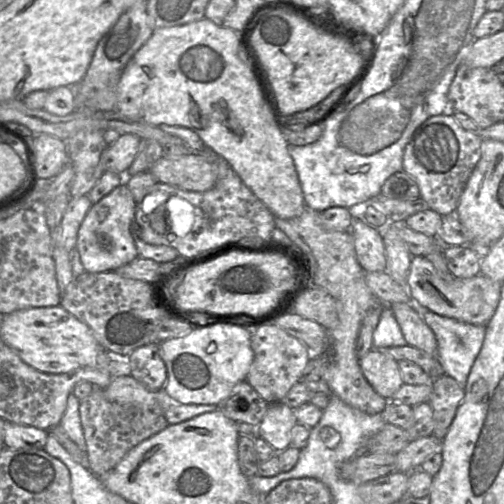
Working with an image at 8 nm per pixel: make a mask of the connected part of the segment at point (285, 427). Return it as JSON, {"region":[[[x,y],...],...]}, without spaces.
{"region":[[[283,403],[270,404],[259,425],[259,437],[280,453],[291,446],[297,423],[295,409]]]}

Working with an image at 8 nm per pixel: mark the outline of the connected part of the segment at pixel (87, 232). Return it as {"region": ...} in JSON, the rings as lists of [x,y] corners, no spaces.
{"region":[[[120,184],[92,205],[80,225],[76,243],[86,272],[115,271],[139,257],[131,234],[136,205],[137,202],[126,184]]]}

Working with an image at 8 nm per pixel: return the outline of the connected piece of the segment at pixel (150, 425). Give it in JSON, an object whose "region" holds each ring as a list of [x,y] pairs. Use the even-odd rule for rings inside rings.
{"region":[[[94,387],[92,393],[80,401],[79,411],[89,470],[97,477],[110,472],[131,449],[169,425],[165,413],[155,413],[137,405],[109,401],[104,389],[99,387]]]}

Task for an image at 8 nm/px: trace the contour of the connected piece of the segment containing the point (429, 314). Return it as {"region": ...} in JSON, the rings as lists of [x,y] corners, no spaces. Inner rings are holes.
{"region":[[[424,307],[417,308],[425,323],[435,334],[437,358],[443,367],[444,374],[454,378],[464,388],[473,363],[481,350],[485,336],[485,326],[442,316]]]}

